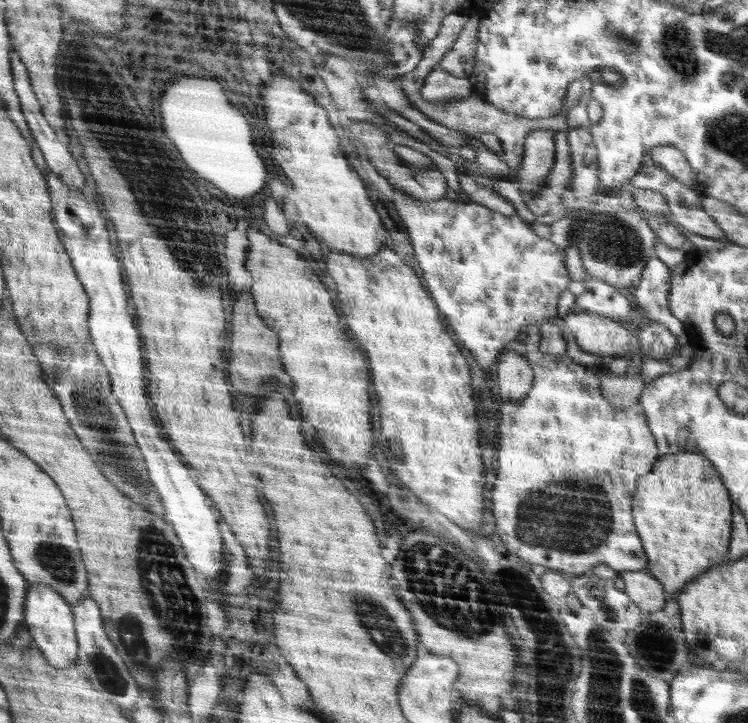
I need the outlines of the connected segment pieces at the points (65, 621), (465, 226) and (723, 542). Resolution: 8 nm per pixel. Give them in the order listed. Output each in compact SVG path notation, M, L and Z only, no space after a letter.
M31 584L31 591L28 592L27 600L27 620L28 626L32 628L31 633L35 641L44 648L44 654L48 656L48 660L52 660L52 664L56 668L72 668L74 664L80 665L80 643L76 628L75 609L71 604L68 604L68 600L62 592L58 592L52 586L46 586L46 584Z
M390 186L390 196L396 212L408 229L414 256L422 269L428 291L432 293L461 346L474 355L487 374L494 371L500 350L516 340L520 333L527 333L528 327L539 327L544 320L558 322L557 301L572 280L566 270L564 252L550 240L536 236L531 224L524 218L517 214L505 216L472 202L458 204L451 195L439 200L421 201Z
M685 452L676 454L659 455L658 462L652 467L648 474L644 475L644 480L640 480L640 496L636 496L636 528L640 528L640 536L643 539L643 547L646 549L647 559L650 561L650 566L646 568L647 572L652 572L652 576L656 576L658 580L664 580L664 590L672 594L678 594L684 590L694 579L700 578L704 571L708 571L710 567L720 564L722 560L726 560L732 530L732 504L730 492L723 483L723 477L712 464L711 460L697 452Z

